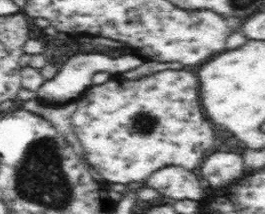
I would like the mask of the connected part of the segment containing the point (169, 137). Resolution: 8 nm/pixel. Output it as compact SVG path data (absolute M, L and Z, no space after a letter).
M163 70L140 80L108 80L106 84L92 86L76 100L76 104L78 110L74 112L71 122L73 132L82 143L88 163L98 174L102 174L103 183L142 183L152 173L168 166L198 170L206 156L214 151L218 140L213 122L201 112L199 79L186 70Z

